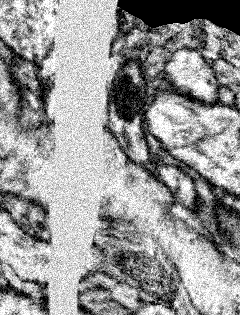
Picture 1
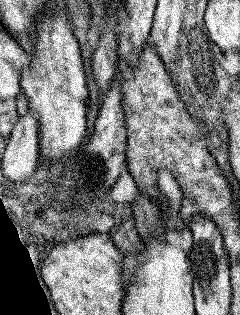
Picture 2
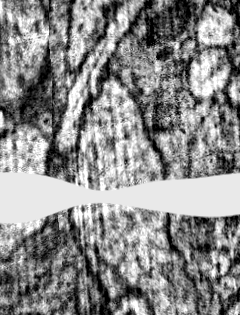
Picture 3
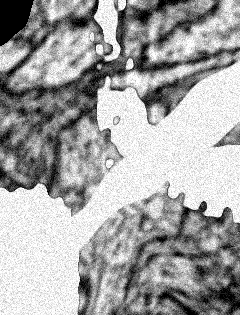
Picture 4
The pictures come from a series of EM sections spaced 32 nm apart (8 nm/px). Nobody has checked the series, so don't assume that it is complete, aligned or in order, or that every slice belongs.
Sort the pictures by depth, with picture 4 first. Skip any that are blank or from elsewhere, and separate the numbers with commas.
4, 3, 2, 1

